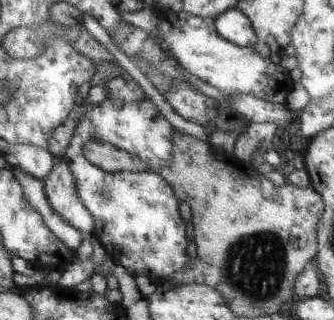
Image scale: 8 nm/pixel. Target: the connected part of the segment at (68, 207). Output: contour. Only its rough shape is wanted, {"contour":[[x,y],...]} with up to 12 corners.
{"contour":[[64,158],[43,180],[55,212],[90,235],[95,219],[83,206]]}

